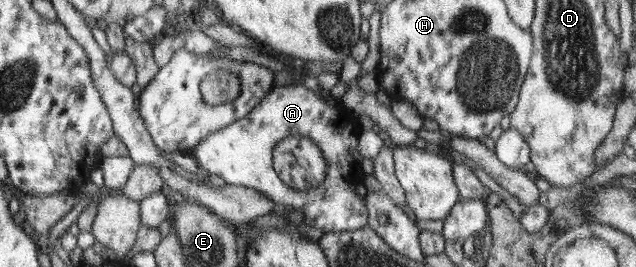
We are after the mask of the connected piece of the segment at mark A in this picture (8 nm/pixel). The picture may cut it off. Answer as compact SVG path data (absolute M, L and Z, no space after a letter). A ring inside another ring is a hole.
M308 84L305 85L284 85L284 86L273 86L269 90L269 93L266 95L264 100L253 110L252 113L248 114L246 117L242 118L241 121L234 122L233 125L226 126L226 129L214 132L210 134L209 137L205 139L202 143L198 143L196 147L194 147L195 155L192 156L192 159L196 162L198 166L198 170L204 170L208 172L208 174L215 174L226 181L227 186L230 185L242 185L247 186L248 188L253 188L258 192L261 192L264 196L267 196L270 200L273 200L275 204L280 204L280 206L285 206L290 211L300 210L304 214L304 222L303 225L312 226L312 228L323 230L327 233L330 232L343 232L343 231L354 231L362 229L363 226L368 224L369 220L369 209L366 206L365 197L361 197L353 186L356 183L362 182L362 176L359 178L354 178L354 168L358 168L358 164L362 162L362 158L360 158L360 154L358 154L358 122L356 122L356 113L348 110L344 104L339 106L328 106L322 98L320 98L320 94L316 94L316 92L312 92L312 89ZM288 136L306 136L306 138L310 138L320 151L322 151L322 158L326 160L326 164L328 164L328 171L326 171L326 179L324 179L324 183L318 186L317 188L311 188L310 190L298 190L296 188L290 188L288 185L284 184L278 175L276 175L276 171L274 171L274 159L272 159L272 150L276 148L276 144L280 142L280 140L284 140L284 138L288 138Z

